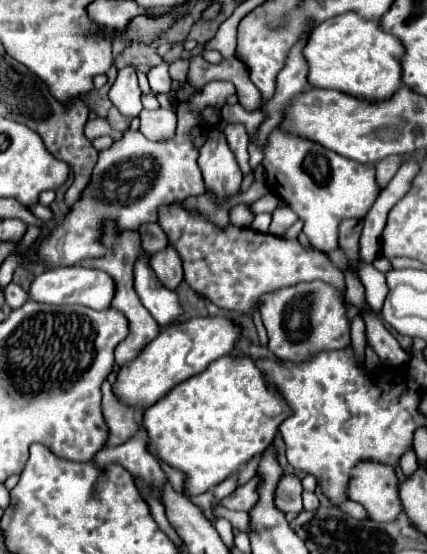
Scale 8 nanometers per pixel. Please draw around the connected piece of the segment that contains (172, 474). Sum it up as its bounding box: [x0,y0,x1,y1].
[158,461,186,493]

